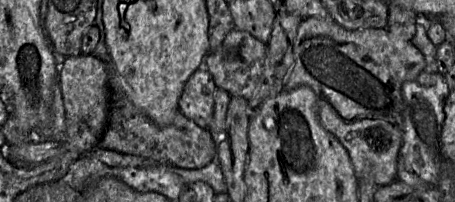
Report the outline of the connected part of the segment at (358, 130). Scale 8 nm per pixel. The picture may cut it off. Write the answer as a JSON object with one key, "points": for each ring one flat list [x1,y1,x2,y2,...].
{"points":[[332,17,303,19,294,40,293,54,294,64,284,91,305,85,315,92,319,121,347,150,357,179,371,178,378,186,398,180,397,157,402,145,404,110,401,88,405,82,416,80,424,70,423,54,411,41,393,42,386,29,348,30]]}

